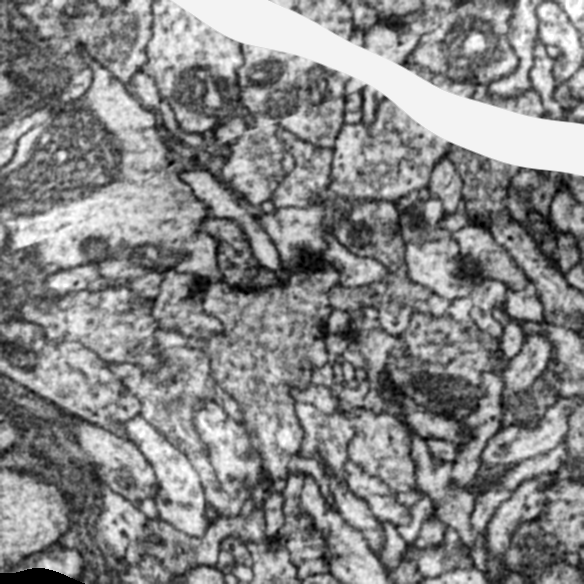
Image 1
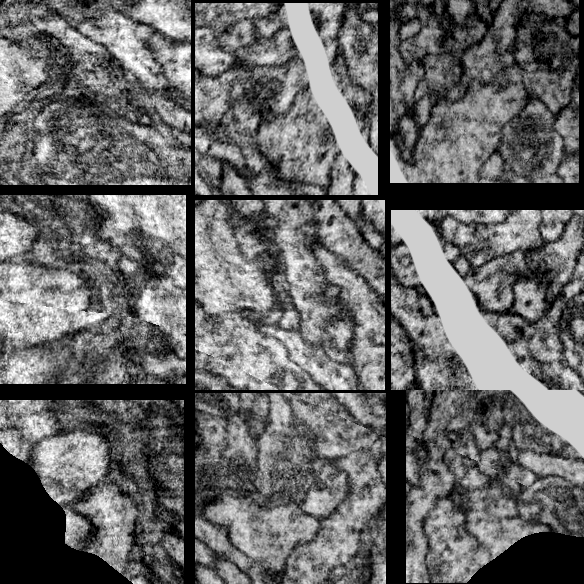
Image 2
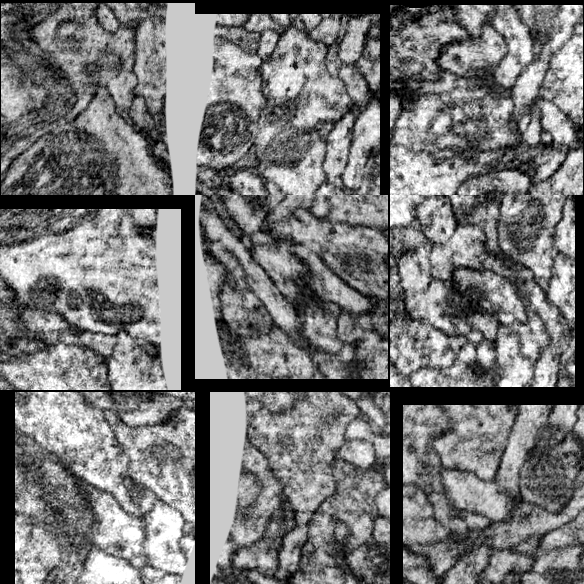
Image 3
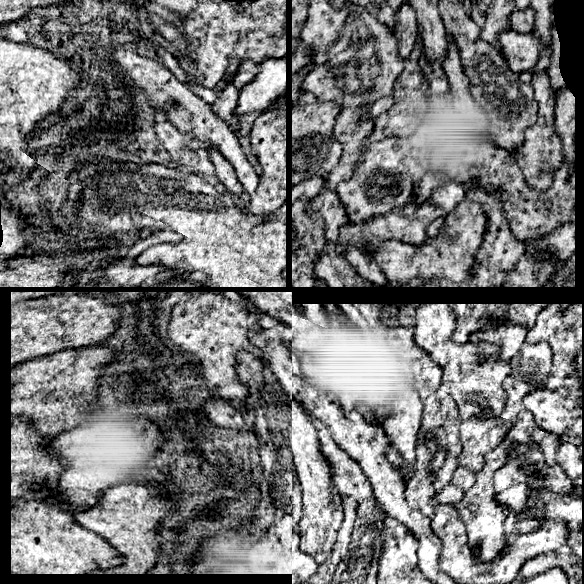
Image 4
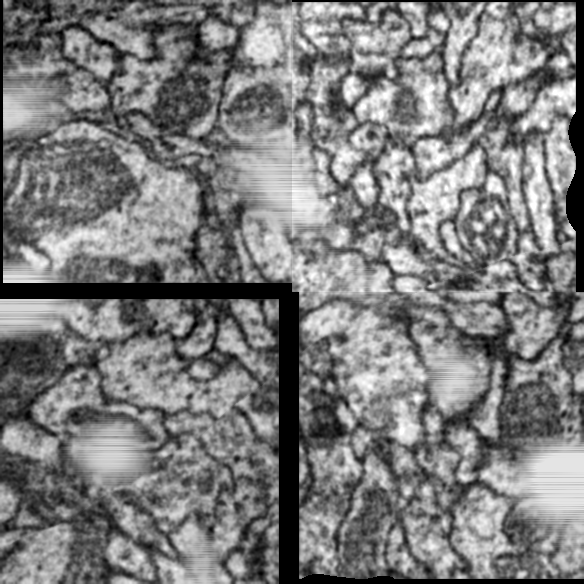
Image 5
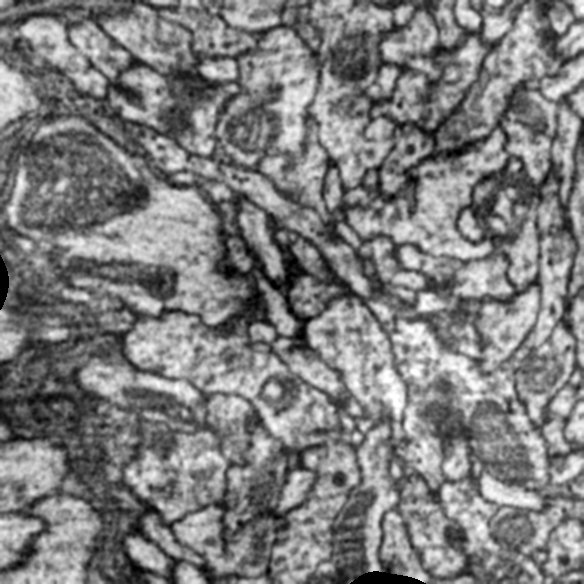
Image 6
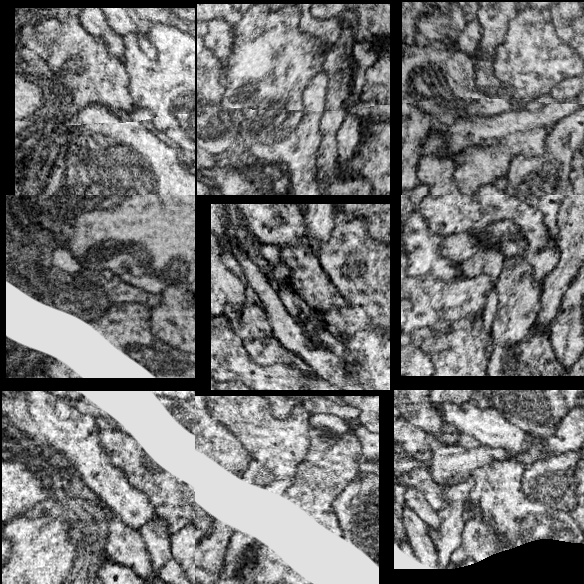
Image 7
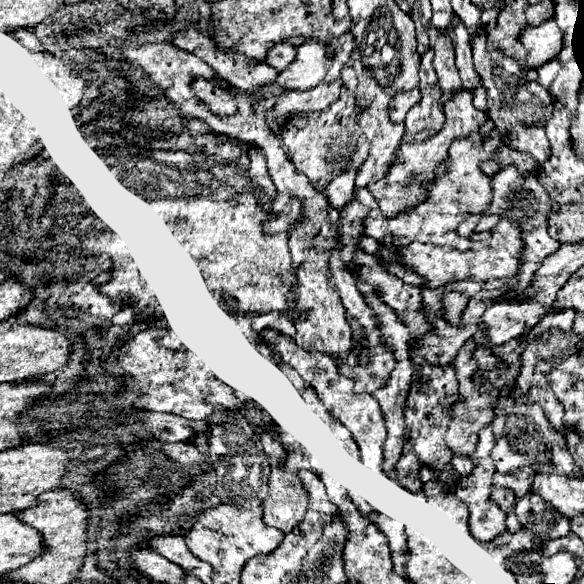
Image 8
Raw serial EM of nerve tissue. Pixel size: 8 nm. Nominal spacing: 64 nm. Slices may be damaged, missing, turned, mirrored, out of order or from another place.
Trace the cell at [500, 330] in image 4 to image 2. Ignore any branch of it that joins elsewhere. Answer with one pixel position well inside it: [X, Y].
[530, 300]

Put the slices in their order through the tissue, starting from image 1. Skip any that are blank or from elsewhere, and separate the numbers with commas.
1, 3, 7, 5, 6, 2, 8, 4

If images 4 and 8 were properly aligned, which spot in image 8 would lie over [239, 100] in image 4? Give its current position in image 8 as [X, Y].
[281, 88]

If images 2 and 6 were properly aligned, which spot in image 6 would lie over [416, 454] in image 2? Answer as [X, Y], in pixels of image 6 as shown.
[369, 454]

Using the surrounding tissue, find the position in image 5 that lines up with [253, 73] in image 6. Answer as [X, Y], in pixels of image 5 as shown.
[260, 50]

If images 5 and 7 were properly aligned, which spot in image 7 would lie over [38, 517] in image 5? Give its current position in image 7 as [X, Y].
[72, 503]

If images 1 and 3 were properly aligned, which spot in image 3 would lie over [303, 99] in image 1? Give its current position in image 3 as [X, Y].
[308, 145]

